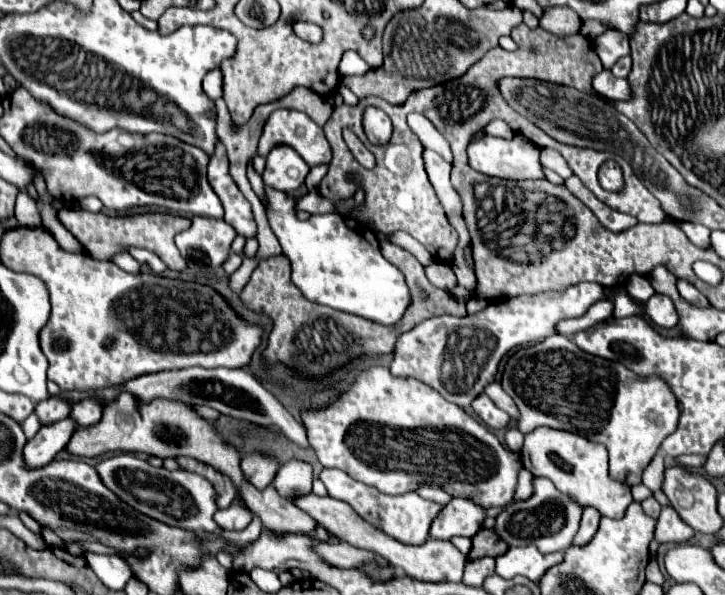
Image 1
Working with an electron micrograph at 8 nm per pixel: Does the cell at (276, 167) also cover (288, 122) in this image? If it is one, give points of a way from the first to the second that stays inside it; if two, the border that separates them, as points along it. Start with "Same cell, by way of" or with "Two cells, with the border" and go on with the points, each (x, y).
Two cells, with the border (265, 154), (276, 144), (285, 144), (295, 149), (310, 168)

